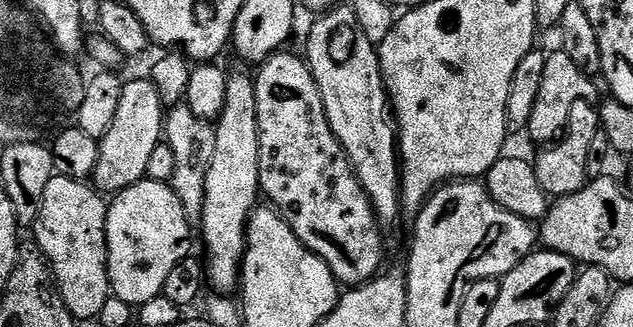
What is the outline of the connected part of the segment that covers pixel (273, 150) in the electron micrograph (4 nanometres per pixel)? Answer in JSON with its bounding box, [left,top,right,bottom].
[254,50,384,286]

